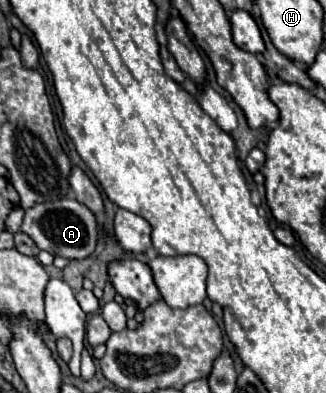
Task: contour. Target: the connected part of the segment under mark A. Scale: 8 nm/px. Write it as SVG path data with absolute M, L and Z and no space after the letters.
M62 198L28 208L24 214L22 232L26 232L40 250L48 250L54 256L66 256L70 260L90 256L98 242L98 224L94 214L84 204L78 204L78 200L74 198Z

